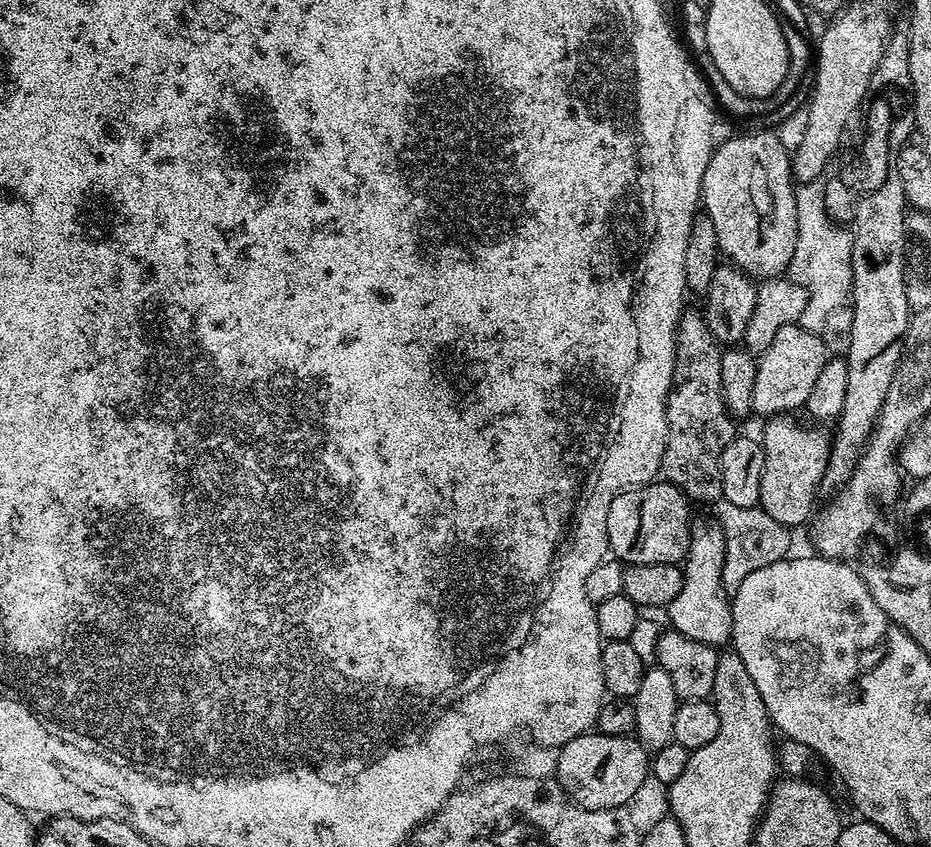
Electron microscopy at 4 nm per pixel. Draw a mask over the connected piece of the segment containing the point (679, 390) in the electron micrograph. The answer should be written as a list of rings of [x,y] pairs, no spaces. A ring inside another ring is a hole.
[[[685,309],[679,318],[675,336],[675,374],[672,389],[668,393],[667,444],[664,447],[661,475],[663,479],[683,492],[689,501],[715,504],[723,499],[720,458],[722,450],[735,439],[738,430],[733,417],[723,404],[723,384],[721,382],[721,358],[723,351],[716,344],[703,315],[696,309]]]

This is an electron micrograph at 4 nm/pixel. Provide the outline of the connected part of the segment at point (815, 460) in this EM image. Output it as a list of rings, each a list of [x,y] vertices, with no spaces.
[[[776,418],[769,419],[765,423],[768,425],[764,428],[764,436],[762,435],[764,473],[759,507],[763,508],[766,514],[770,514],[774,522],[783,524],[789,530],[796,530],[799,524],[807,525],[813,515],[812,503],[816,500],[816,492],[821,491],[820,483],[828,465],[830,440],[827,435],[804,436],[800,444],[788,444],[788,432],[780,428],[778,421]]]

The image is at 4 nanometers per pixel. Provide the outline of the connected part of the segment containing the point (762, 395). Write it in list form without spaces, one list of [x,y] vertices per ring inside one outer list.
[[[799,323],[782,326],[774,342],[759,357],[752,391],[752,411],[758,417],[772,418],[776,412],[788,412],[791,408],[803,409],[810,398],[810,390],[822,374],[822,366],[828,363],[830,353],[824,349],[821,337],[815,332],[808,332]]]

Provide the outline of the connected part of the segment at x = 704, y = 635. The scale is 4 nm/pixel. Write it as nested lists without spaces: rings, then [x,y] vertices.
[[[715,519],[692,520],[692,537],[688,555],[682,561],[684,581],[674,602],[670,602],[666,615],[672,619],[671,627],[703,644],[727,645],[732,638],[732,602],[729,589],[722,582],[724,569],[724,531]]]

